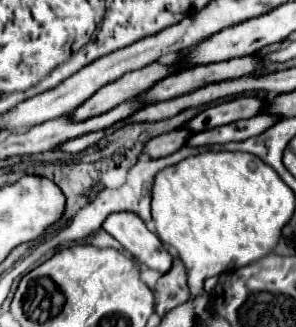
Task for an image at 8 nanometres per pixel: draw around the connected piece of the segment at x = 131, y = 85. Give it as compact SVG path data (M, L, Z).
M156 61L144 69L132 71L128 75L120 77L118 81L104 85L90 99L86 99L78 109L74 109L70 113L70 121L80 123L86 119L98 117L100 113L106 113L112 107L126 103L126 101L134 99L136 95L144 93L144 89L150 89L156 81L164 79L164 75L172 75L172 69L168 69L168 63L160 63L160 61Z

